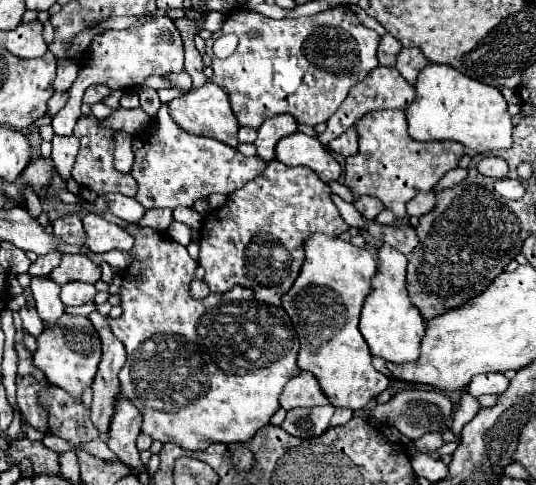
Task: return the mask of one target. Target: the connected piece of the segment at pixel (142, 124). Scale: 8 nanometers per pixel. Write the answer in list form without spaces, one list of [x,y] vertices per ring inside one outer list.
[[[115,109],[109,117],[103,119],[103,125],[107,125],[113,131],[125,131],[125,133],[141,133],[149,125],[149,115],[143,109]]]

